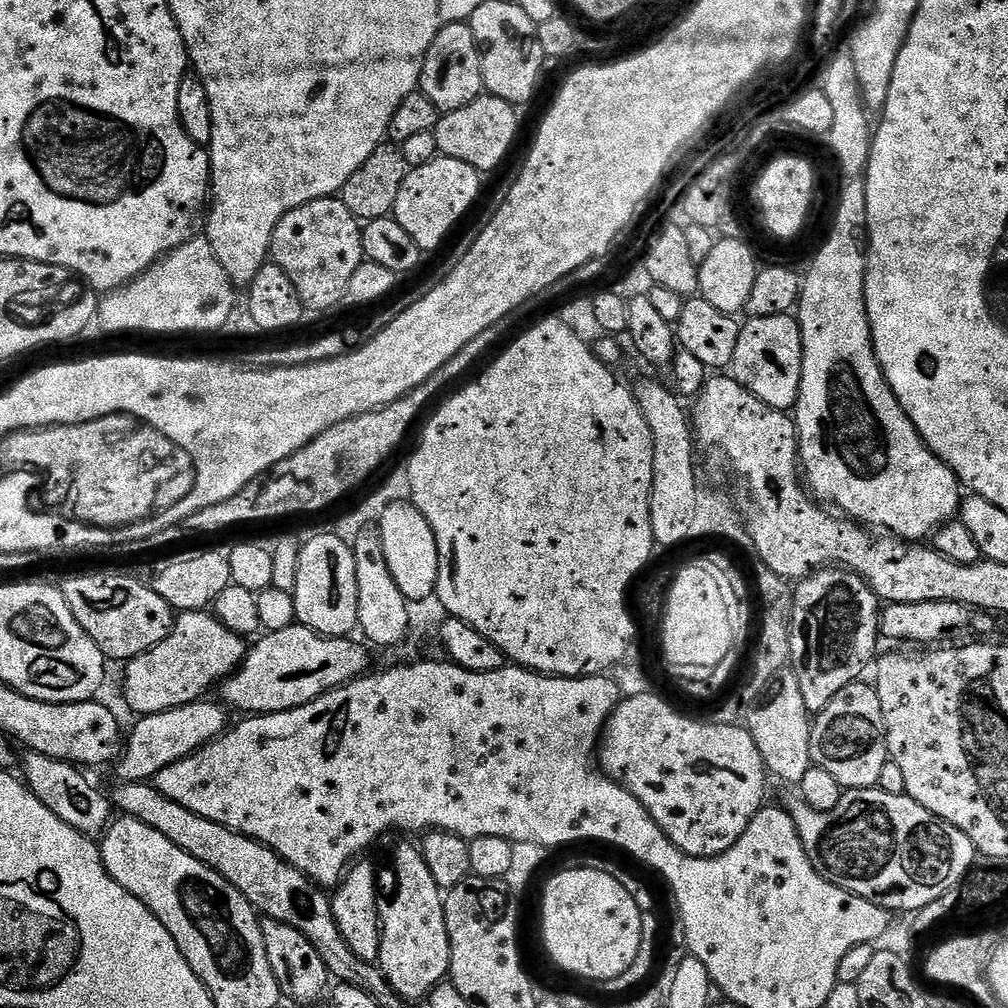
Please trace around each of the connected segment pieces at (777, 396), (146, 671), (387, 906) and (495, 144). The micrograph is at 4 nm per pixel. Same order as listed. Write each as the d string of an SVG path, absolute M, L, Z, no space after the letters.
M795 315L748 318L743 321L738 334L730 375L743 388L750 390L754 398L766 402L766 406L777 408L779 412L788 412L795 409L800 393L803 357L800 321Z
M211 611L182 612L175 617L170 634L149 652L127 661L124 668L124 700L137 717L174 710L205 699L212 687L239 670L249 645L245 637L226 630Z
M402 838L394 848L394 854L392 856L392 871L396 876L396 892L392 896L380 898L379 900L379 918L381 927L381 937L380 937L380 950L379 958L377 960L378 967L382 972L383 976L387 979L389 985L392 989L398 993L401 997L409 1002L415 1002L415 1000L423 1001L432 989L439 985L447 976L449 970L449 958L450 958L450 944L449 944L449 932L446 930L446 920L445 920L445 908L444 908L444 892L436 884L436 880L428 868L428 864L425 862L425 858L419 848L419 845L415 842L412 843L408 838Z
M485 94L474 98L470 106L462 106L462 110L443 113L435 131L439 155L458 158L458 162L466 162L466 166L474 166L482 174L494 171L507 158L516 140L516 131L520 128L516 112L517 105Z

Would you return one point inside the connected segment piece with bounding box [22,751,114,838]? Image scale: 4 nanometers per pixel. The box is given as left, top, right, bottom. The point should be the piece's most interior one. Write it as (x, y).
(60, 786)

